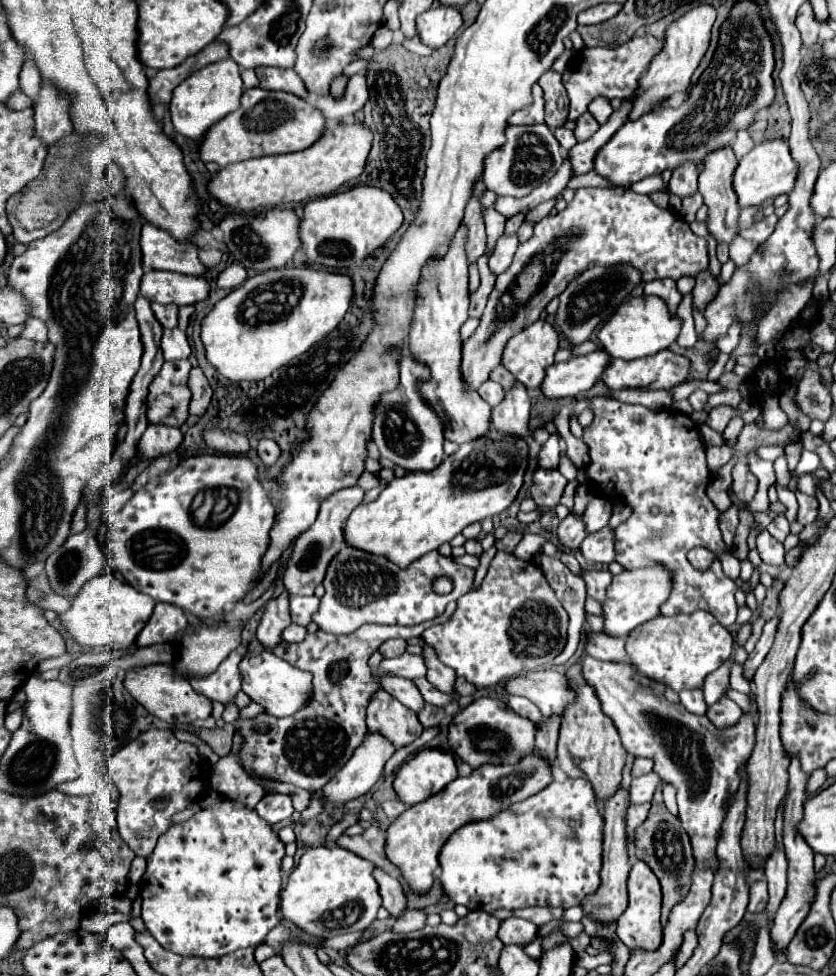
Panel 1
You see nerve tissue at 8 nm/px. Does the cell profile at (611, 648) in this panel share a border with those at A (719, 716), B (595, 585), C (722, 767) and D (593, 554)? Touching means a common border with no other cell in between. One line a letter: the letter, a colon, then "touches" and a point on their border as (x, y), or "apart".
A: apart
B: apart
C: touches (611, 661)
D: apart

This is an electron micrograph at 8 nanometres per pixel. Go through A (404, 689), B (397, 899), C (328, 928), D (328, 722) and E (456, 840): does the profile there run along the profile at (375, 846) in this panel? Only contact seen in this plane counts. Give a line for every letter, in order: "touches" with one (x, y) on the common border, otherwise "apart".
A: apart
B: touches (385, 871)
C: touches (356, 854)
D: apart
E: apart

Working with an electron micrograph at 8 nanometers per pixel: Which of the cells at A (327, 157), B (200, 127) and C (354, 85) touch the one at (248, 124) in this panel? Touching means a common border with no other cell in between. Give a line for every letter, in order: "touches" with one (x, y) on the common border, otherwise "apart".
A: touches (278, 154)
B: touches (224, 117)
C: touches (318, 109)

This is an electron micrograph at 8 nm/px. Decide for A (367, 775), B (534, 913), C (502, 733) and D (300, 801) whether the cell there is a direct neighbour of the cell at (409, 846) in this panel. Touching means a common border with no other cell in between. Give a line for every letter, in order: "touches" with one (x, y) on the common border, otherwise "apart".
A: apart
B: apart
C: touches (504, 763)
D: apart

